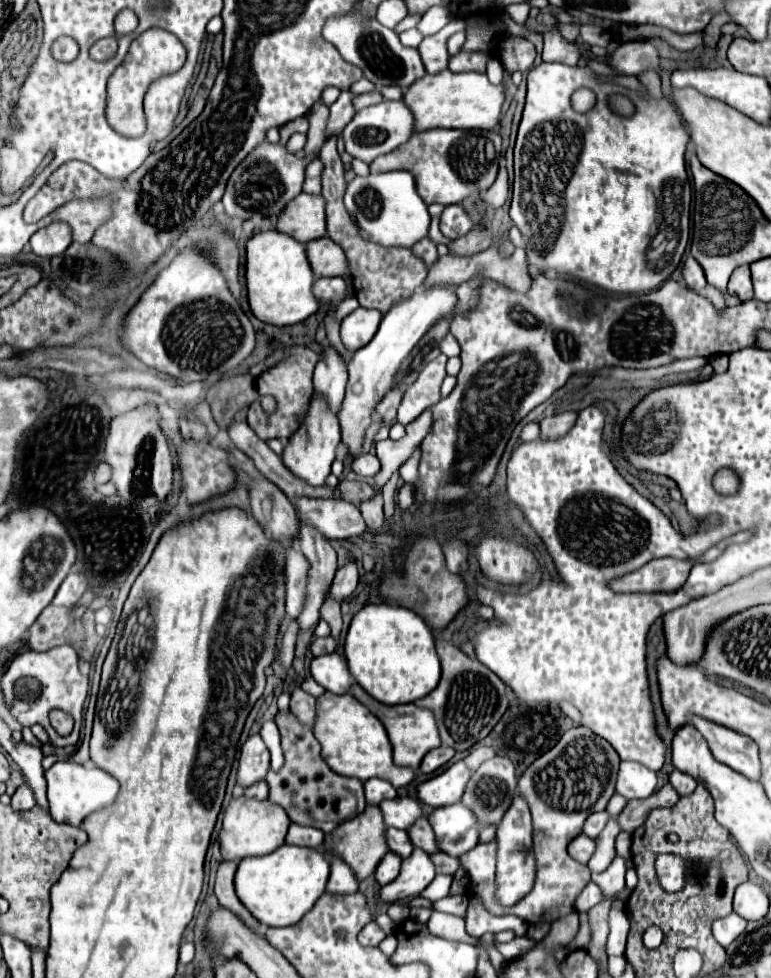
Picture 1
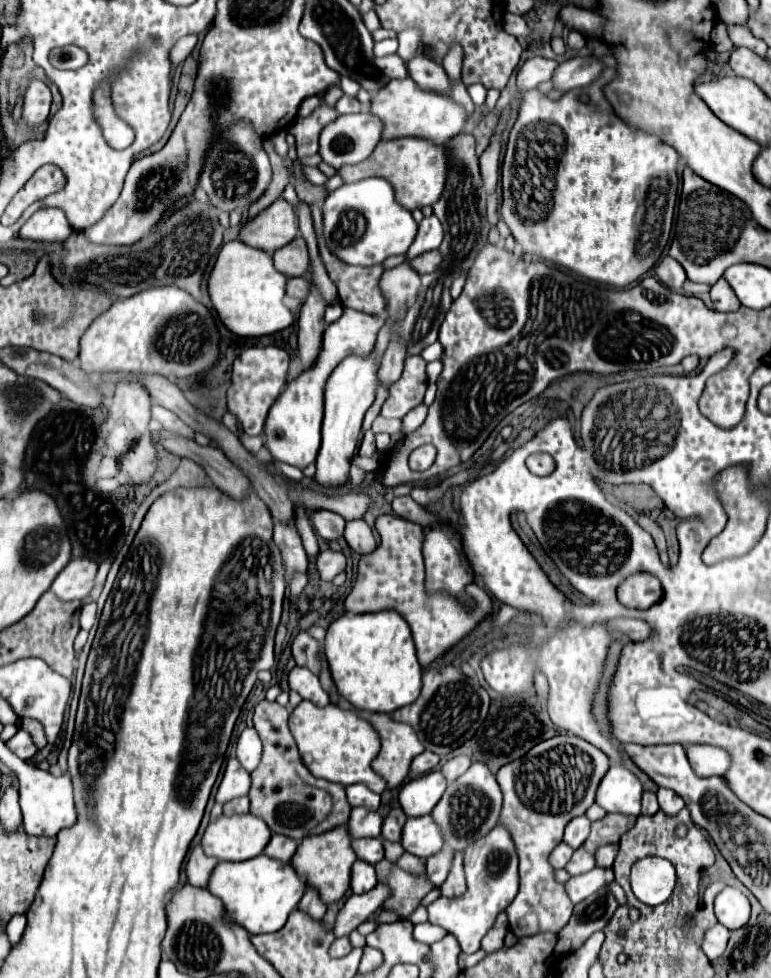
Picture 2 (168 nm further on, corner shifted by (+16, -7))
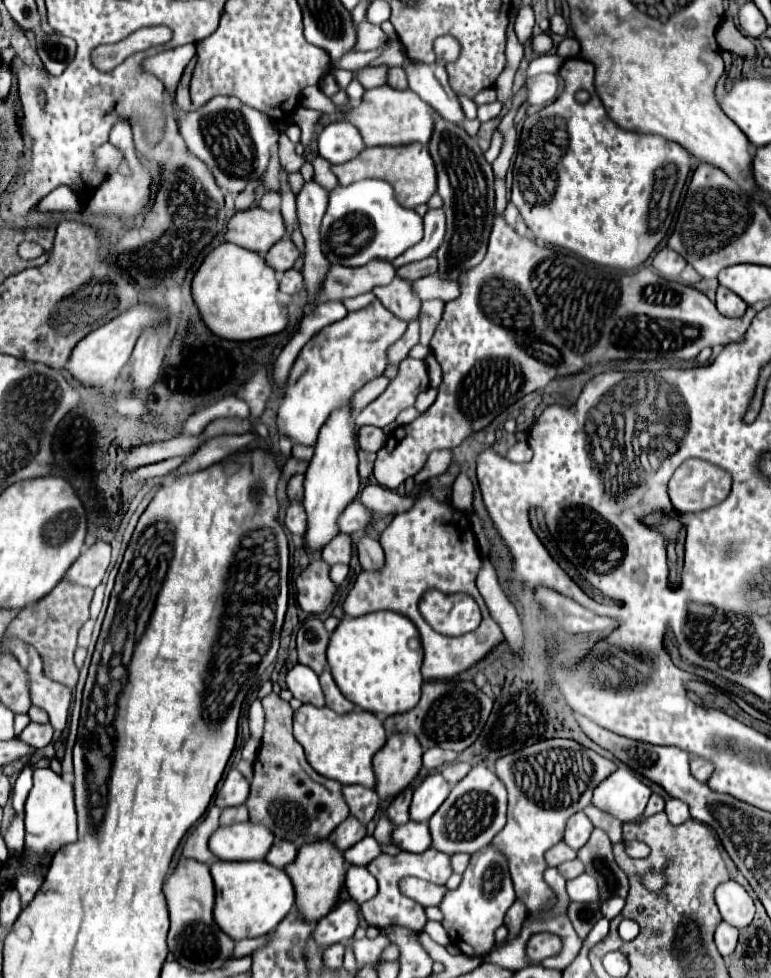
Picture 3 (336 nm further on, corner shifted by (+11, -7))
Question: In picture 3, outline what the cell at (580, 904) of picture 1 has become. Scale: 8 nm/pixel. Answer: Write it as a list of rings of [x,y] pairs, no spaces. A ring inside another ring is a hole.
[[[581,874],[575,880],[567,882],[567,894],[573,902],[587,902],[595,900],[599,896],[597,880],[591,874]]]

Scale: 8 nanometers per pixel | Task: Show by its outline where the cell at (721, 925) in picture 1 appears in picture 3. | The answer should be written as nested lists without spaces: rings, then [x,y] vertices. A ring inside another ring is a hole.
[[[721,922],[721,924],[717,926],[717,932],[715,932],[715,944],[717,944],[721,956],[733,954],[735,946],[737,946],[737,936],[739,936],[739,930],[733,928],[731,924]]]

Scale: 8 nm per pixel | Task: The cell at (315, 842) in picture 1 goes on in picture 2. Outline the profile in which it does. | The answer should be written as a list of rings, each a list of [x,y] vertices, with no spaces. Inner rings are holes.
[[[274,834],[268,842],[268,846],[264,848],[264,854],[268,854],[270,858],[278,858],[282,862],[290,862],[290,858],[294,856],[298,848],[298,842],[288,838],[288,836],[280,836],[280,834]]]

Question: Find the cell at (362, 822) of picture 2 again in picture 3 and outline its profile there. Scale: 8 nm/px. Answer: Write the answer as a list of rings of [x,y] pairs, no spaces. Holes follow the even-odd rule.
[[[349,816],[345,822],[341,822],[341,826],[337,826],[337,828],[333,830],[331,840],[333,840],[333,844],[335,844],[341,852],[345,852],[345,850],[351,848],[353,844],[357,844],[365,834],[367,834],[365,826],[363,826],[357,818]]]

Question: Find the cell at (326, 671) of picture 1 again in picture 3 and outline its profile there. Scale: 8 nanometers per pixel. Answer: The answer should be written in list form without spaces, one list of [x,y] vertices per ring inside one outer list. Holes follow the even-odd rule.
[[[295,664],[287,672],[287,688],[291,690],[293,698],[301,700],[303,704],[313,704],[313,706],[325,706],[325,696],[319,684],[317,674],[303,664]]]

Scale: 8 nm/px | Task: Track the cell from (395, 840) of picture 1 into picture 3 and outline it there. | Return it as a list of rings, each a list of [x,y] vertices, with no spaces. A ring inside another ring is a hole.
[[[365,836],[363,840],[359,840],[355,846],[345,850],[343,854],[345,854],[347,864],[367,866],[373,858],[377,858],[381,854],[381,848],[379,848],[379,842],[373,836]]]

